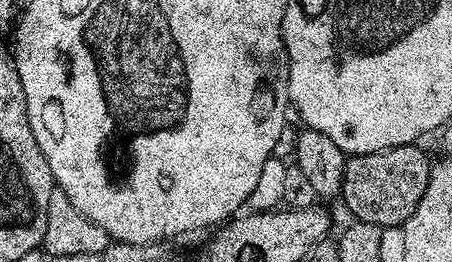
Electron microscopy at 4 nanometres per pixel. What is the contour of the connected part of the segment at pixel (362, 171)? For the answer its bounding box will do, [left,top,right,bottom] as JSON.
[340,144,431,226]

